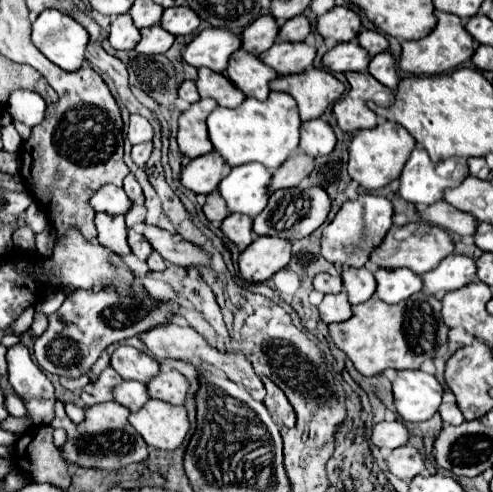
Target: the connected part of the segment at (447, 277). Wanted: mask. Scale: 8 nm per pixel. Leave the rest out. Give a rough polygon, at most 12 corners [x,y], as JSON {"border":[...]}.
{"border":[[451,254],[421,278],[431,294],[477,278],[475,258]]}

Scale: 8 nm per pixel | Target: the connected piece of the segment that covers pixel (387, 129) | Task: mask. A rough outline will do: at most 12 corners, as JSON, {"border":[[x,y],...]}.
{"border":[[395,122],[359,130],[349,176],[367,190],[399,178],[415,138]]}

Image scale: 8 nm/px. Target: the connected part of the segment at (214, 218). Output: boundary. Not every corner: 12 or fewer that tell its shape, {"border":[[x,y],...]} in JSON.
{"border":[[217,190],[207,194],[203,212],[209,222],[221,222],[229,214]]}

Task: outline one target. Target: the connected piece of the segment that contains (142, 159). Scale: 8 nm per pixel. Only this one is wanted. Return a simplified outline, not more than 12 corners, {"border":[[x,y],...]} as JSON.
{"border":[[153,144],[133,146],[131,156],[137,166],[145,166]]}

